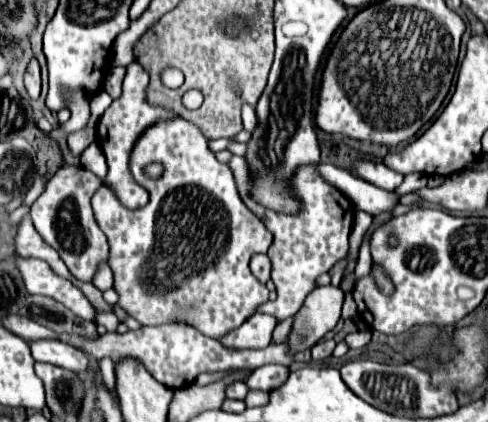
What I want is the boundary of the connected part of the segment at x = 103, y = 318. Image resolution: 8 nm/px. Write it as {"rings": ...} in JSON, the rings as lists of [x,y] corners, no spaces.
{"rings":[[[96,312],[96,318],[94,318],[94,320],[96,320],[96,324],[106,326],[106,330],[108,330],[108,332],[114,332],[114,330],[116,330],[116,326],[120,324],[114,312]]]}

